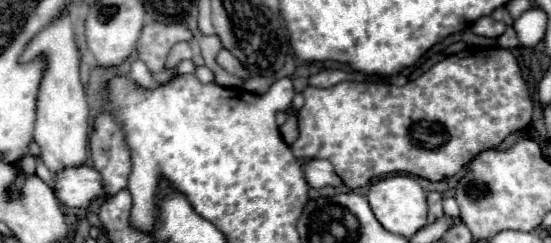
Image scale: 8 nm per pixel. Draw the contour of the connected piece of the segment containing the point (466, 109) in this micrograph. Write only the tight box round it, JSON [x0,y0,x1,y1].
[292,48,534,190]

